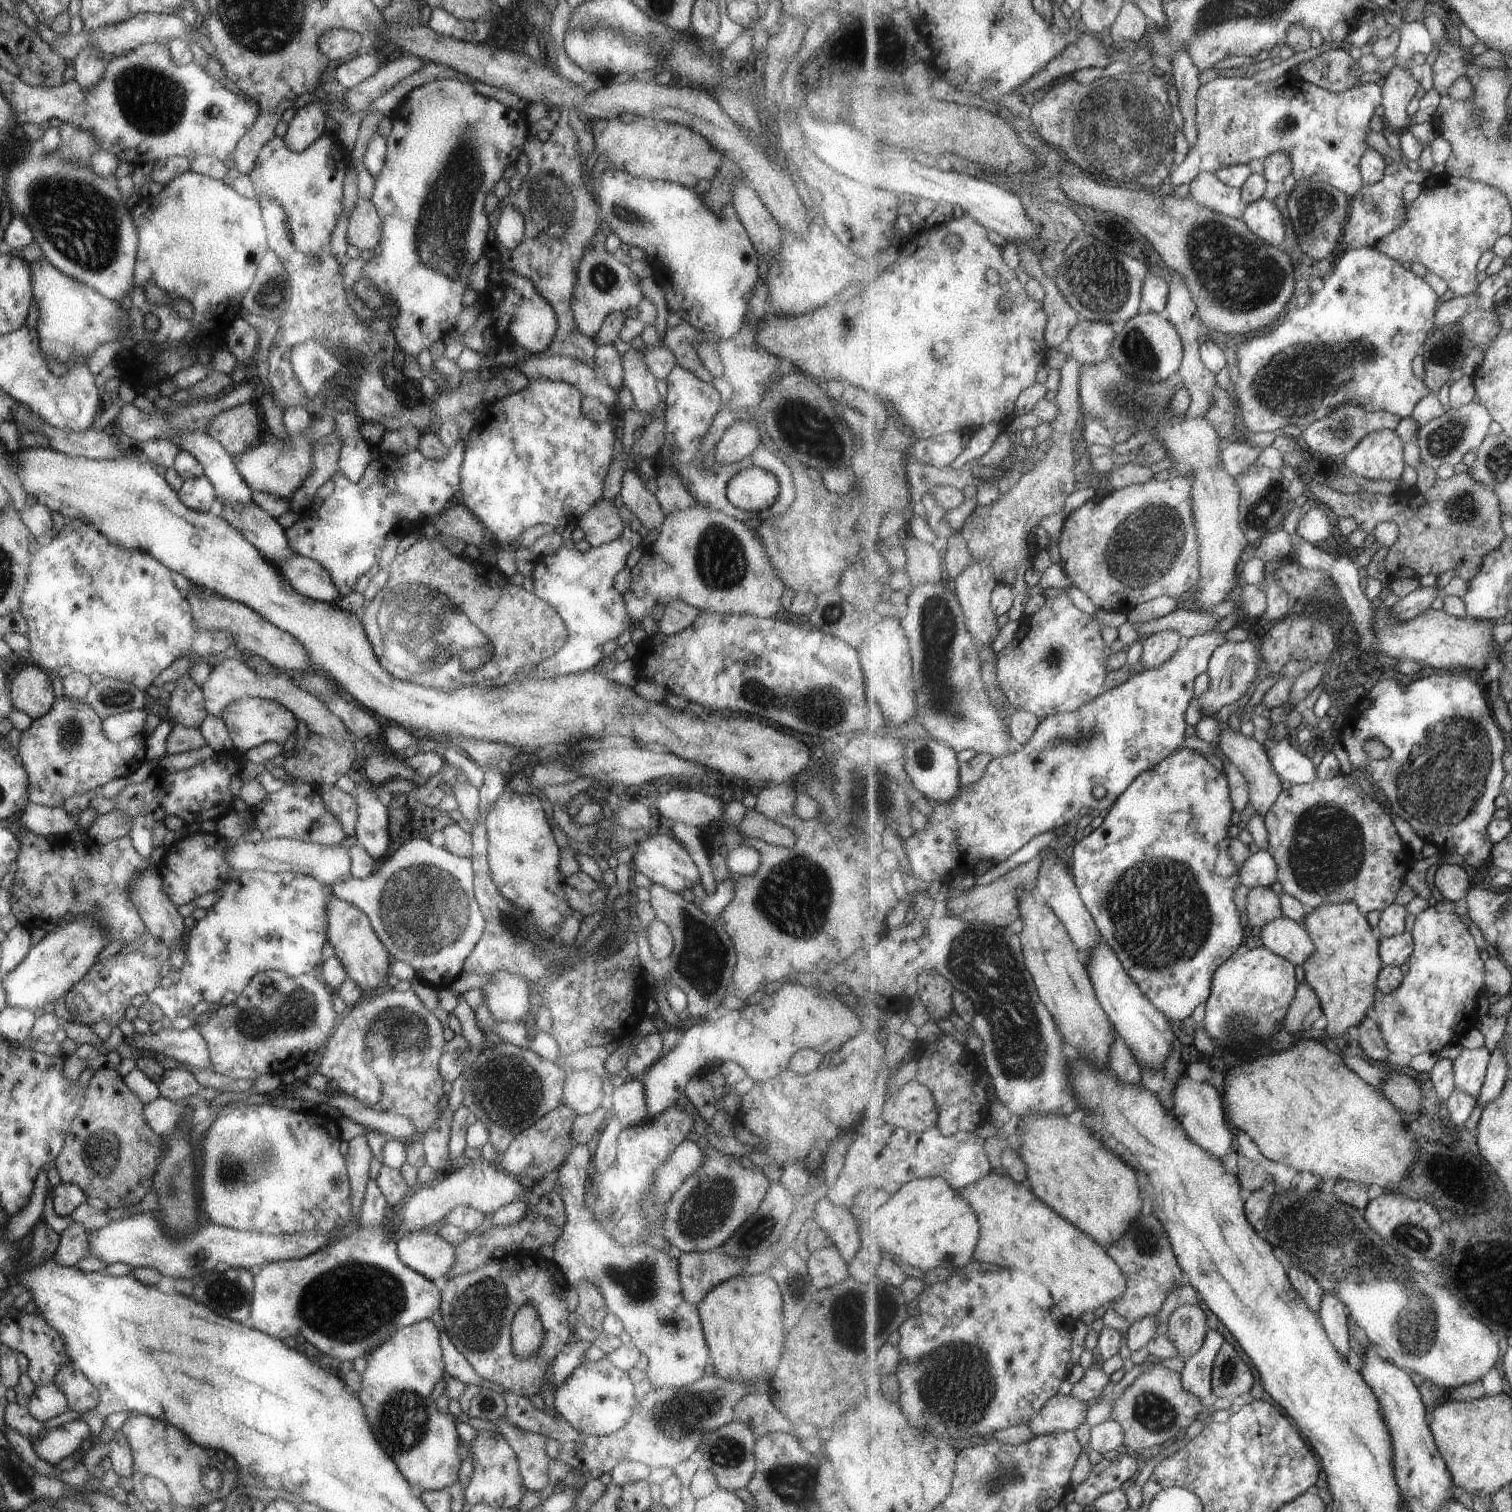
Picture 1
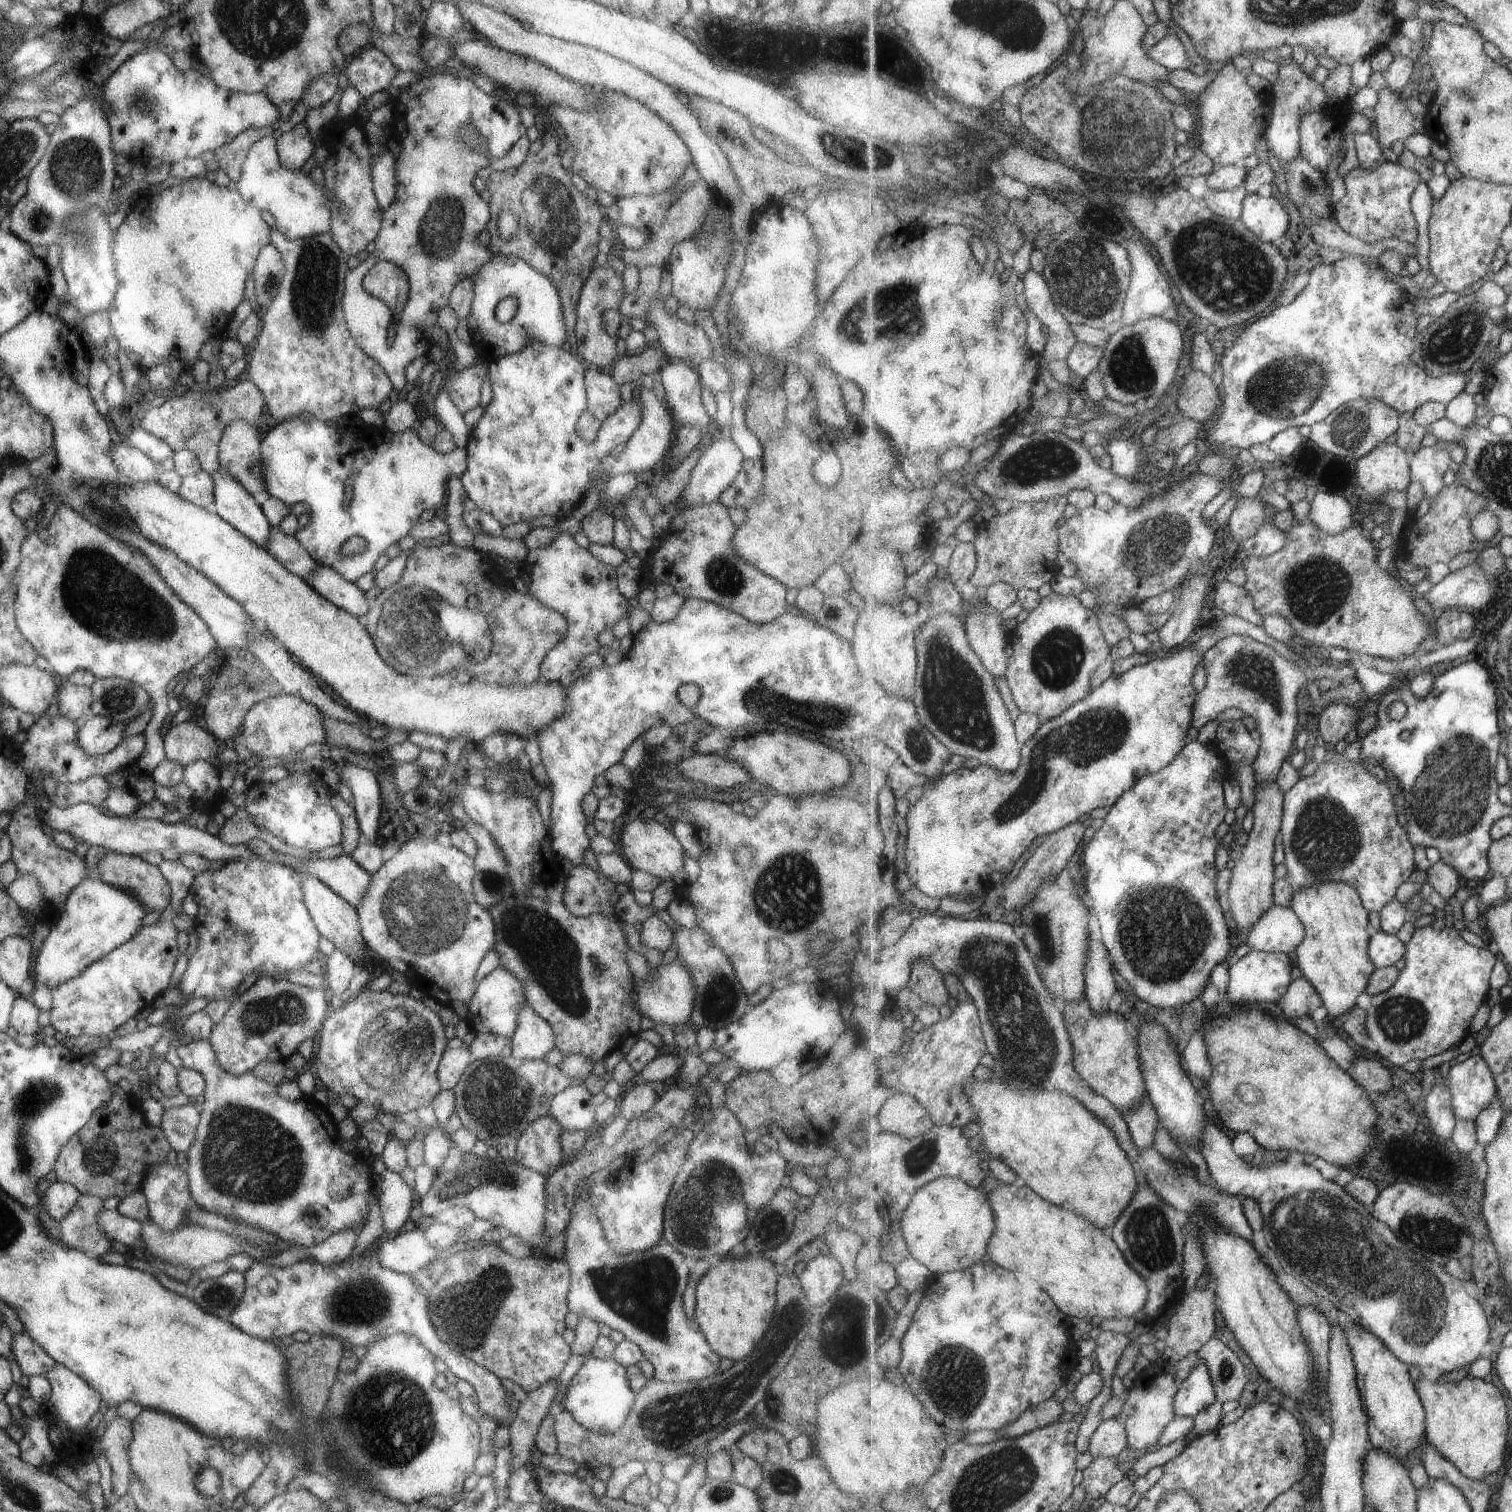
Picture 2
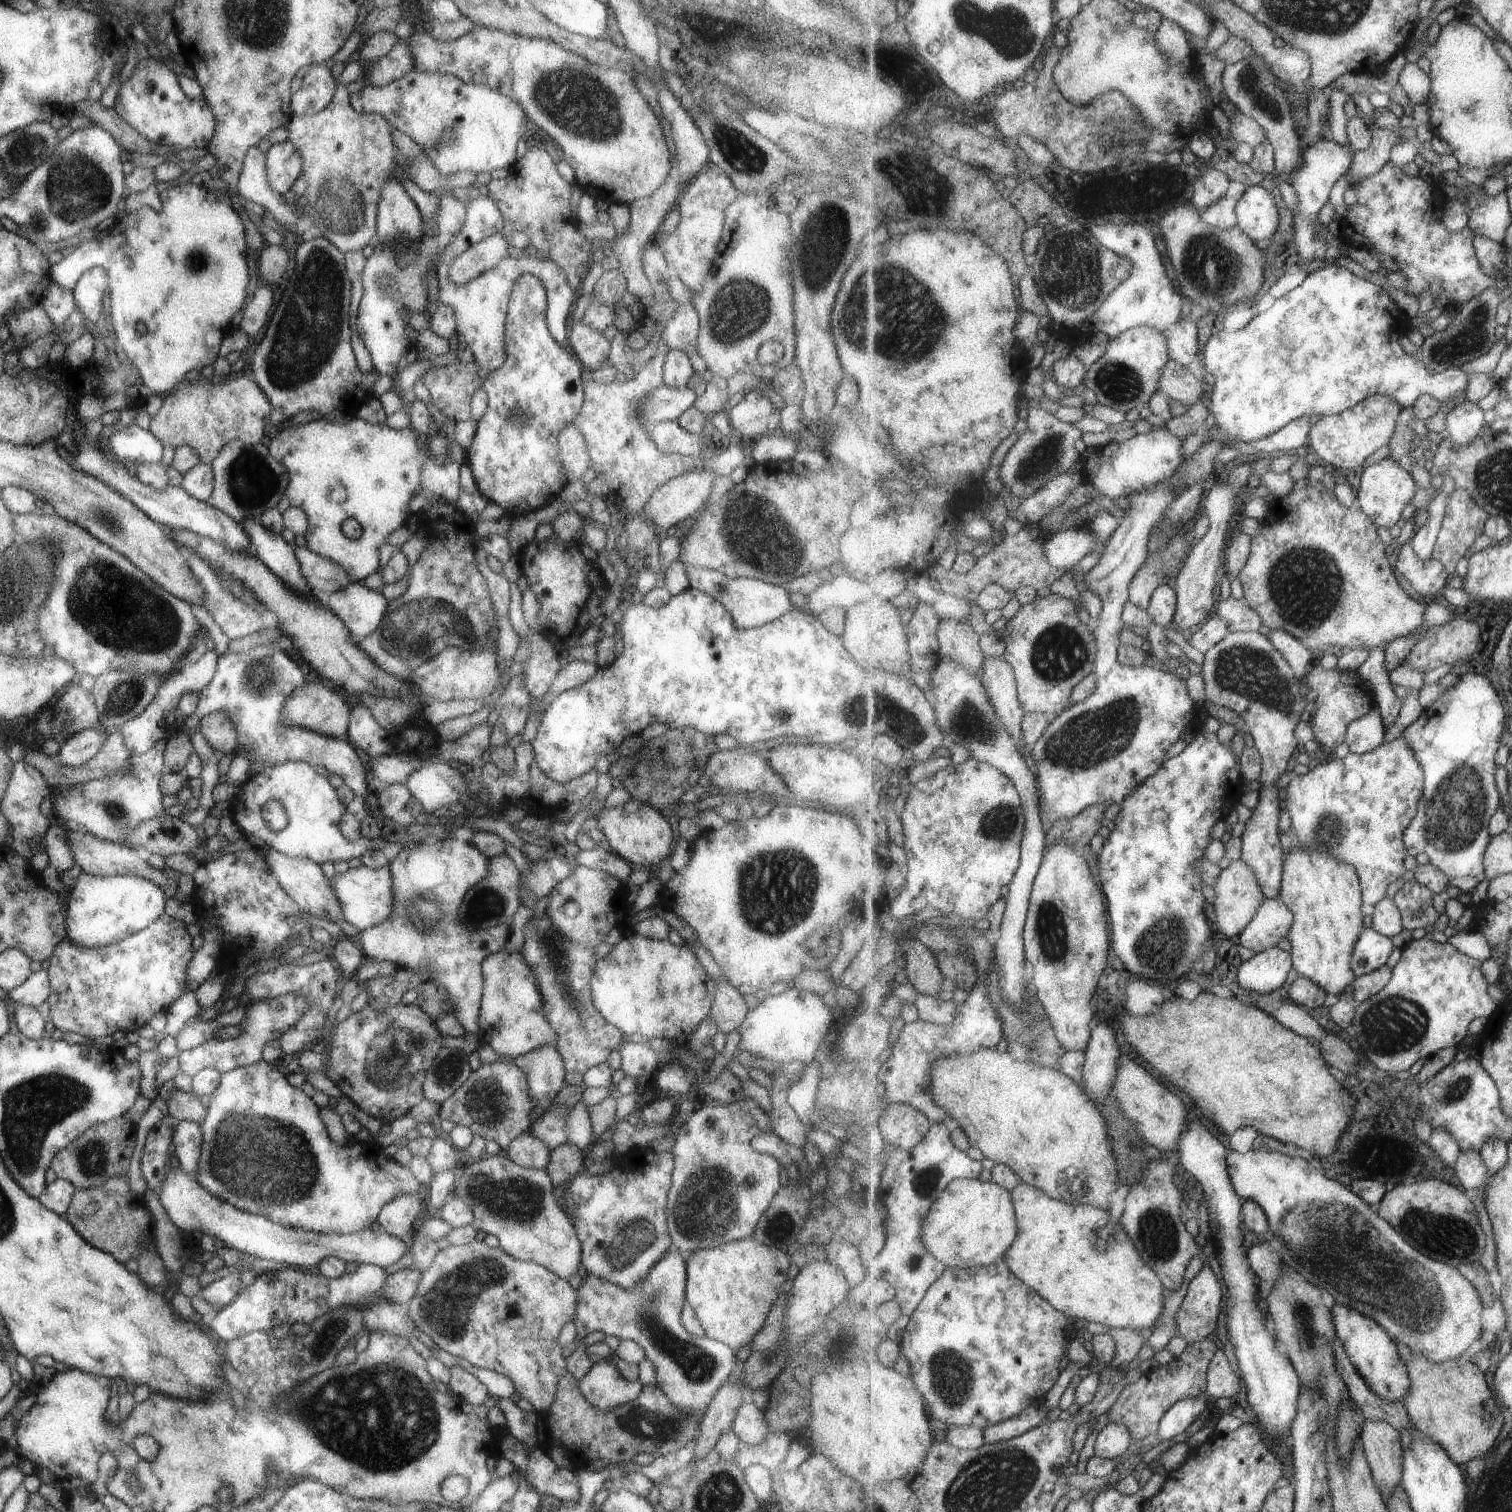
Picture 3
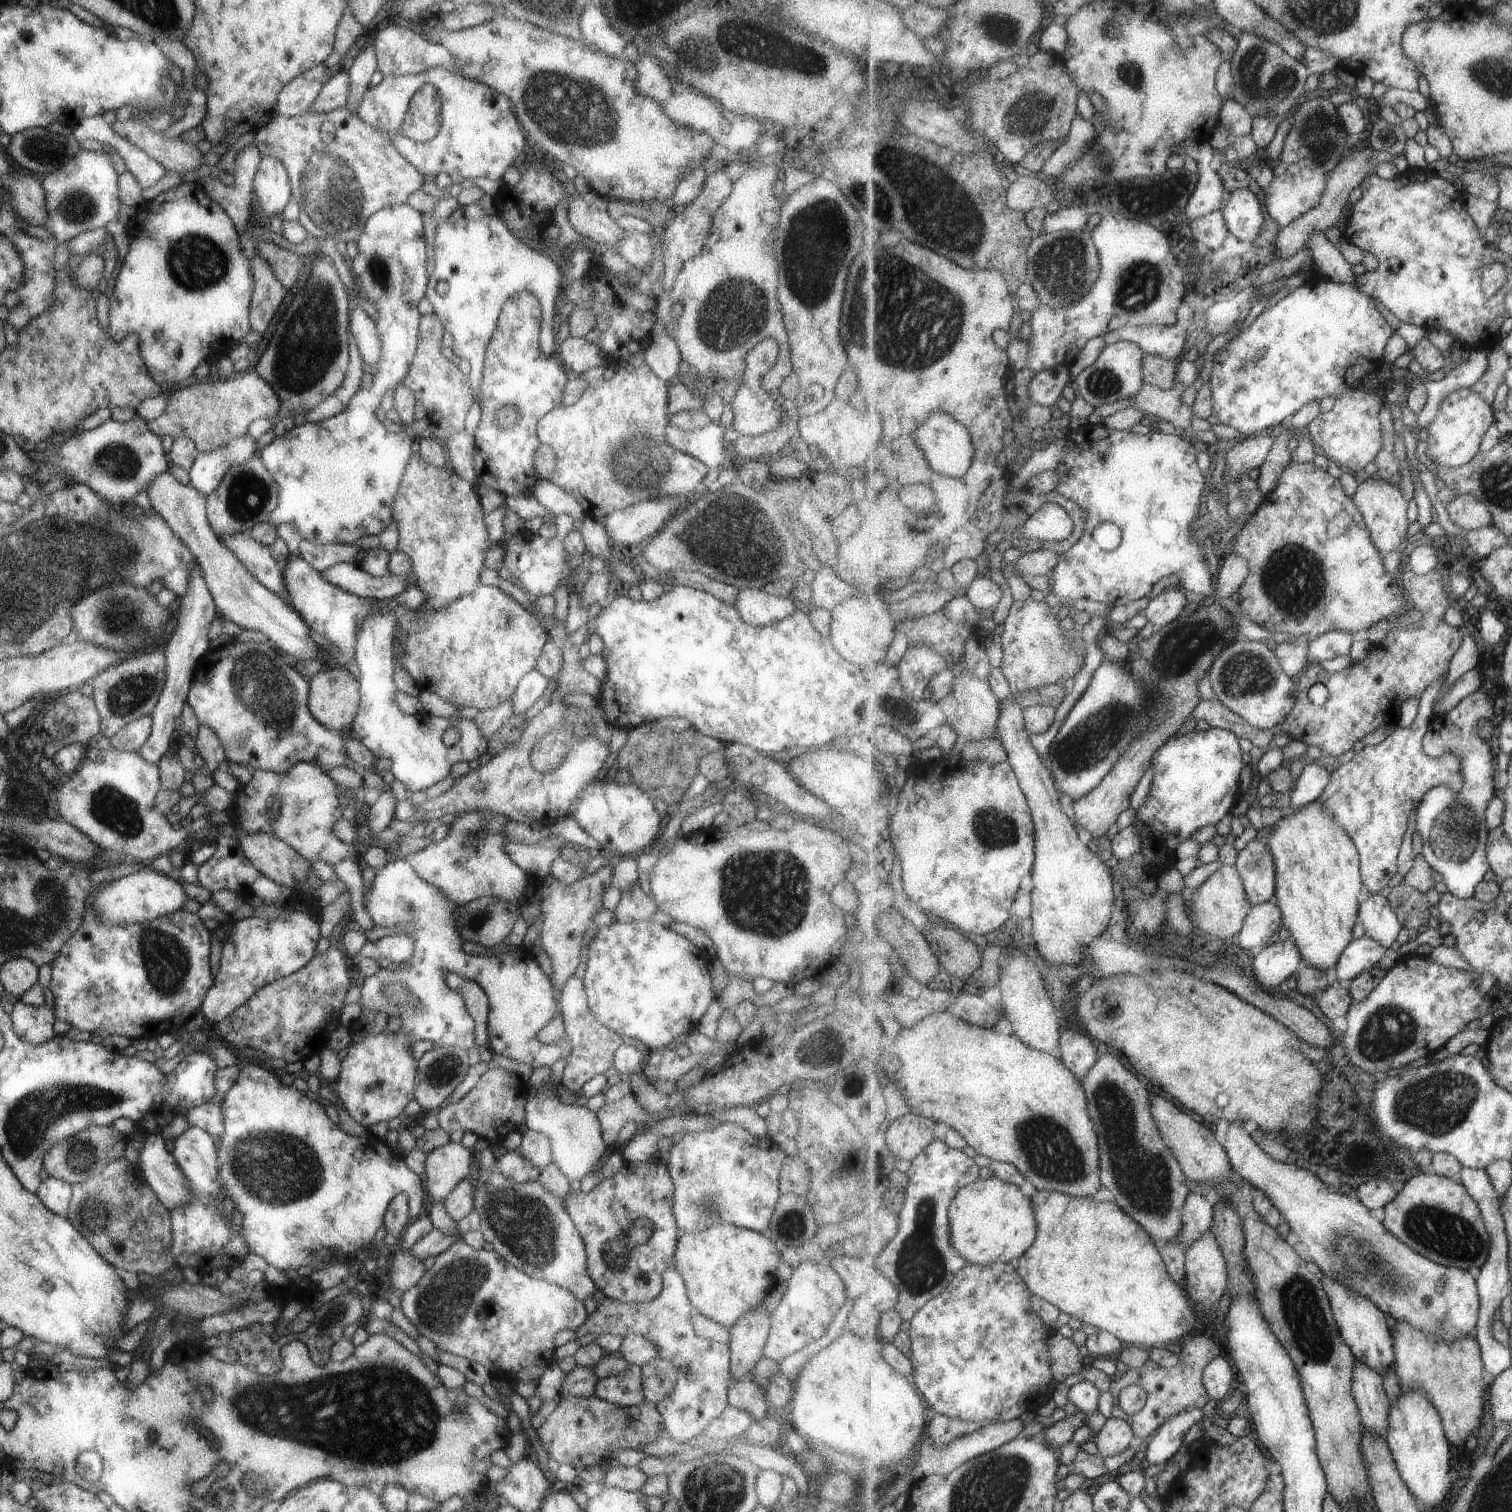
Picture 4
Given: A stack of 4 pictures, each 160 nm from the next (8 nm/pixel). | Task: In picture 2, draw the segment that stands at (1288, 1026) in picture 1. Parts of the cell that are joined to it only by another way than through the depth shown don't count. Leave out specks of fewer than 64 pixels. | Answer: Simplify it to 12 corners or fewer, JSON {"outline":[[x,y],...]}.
{"outline":[[1304,976],[1295,979],[1281,1002],[1290,1018],[1309,1017],[1323,1006]]}

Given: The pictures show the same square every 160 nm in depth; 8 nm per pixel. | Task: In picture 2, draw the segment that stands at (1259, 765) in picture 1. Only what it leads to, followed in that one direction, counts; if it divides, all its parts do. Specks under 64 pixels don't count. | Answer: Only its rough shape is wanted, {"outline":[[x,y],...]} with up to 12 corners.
{"outline":[[1255,782],[1233,868],[1231,915],[1251,930],[1274,904],[1279,783]]}

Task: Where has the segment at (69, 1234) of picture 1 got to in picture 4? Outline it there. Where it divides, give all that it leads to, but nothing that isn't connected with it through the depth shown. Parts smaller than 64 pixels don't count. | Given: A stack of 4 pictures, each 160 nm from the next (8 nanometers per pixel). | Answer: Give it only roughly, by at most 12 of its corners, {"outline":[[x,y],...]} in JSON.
{"outline":[[121,1156],[72,1185],[71,1226],[115,1269],[171,1266],[170,1218]]}

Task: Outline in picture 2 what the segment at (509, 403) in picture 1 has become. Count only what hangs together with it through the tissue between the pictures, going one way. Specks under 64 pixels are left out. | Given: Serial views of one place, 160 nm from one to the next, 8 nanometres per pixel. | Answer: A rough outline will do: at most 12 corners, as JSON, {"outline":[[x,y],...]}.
{"outline":[[527,342],[486,366],[466,498],[502,527],[566,517],[641,418],[577,438],[586,365]]}

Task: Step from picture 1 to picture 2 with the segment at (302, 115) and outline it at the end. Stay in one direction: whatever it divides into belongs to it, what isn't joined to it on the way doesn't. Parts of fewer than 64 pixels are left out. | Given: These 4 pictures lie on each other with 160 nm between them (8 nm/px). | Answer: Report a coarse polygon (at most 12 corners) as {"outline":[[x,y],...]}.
{"outline":[[304,122],[276,140],[282,167],[302,167],[313,144]]}

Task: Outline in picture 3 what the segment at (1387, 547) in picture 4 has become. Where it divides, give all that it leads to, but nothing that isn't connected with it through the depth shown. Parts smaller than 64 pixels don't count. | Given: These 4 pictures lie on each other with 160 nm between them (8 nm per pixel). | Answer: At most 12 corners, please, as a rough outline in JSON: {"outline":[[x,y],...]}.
{"outline":[[1389,456],[1365,465],[1357,506],[1387,528],[1418,484]]}

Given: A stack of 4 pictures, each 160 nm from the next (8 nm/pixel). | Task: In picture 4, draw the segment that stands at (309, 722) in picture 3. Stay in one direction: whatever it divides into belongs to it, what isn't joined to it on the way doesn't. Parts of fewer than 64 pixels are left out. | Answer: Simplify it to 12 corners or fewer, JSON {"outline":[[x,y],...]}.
{"outline":[[342,665],[308,682],[307,710],[324,727],[348,730],[358,682]]}

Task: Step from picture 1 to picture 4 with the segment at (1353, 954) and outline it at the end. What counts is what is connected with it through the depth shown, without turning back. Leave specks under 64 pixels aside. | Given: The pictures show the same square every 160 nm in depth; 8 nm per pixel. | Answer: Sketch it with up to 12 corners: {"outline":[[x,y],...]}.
{"outline":[[1316,801],[1263,836],[1304,961],[1336,970],[1364,886],[1358,846]]}

